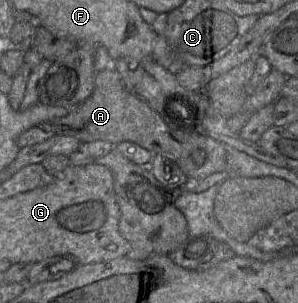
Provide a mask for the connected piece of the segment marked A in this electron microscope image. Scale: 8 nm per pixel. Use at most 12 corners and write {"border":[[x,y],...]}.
{"border":[[115,68],[52,125],[81,143],[133,142],[190,183],[228,170],[226,145],[172,129]]}

